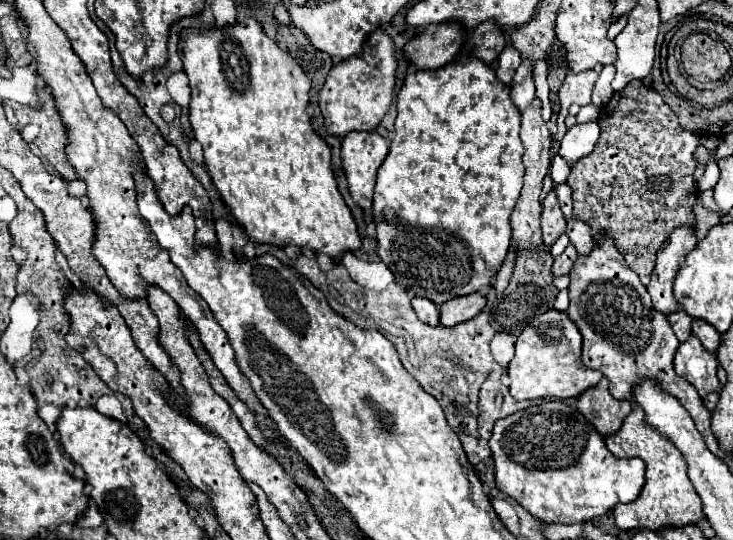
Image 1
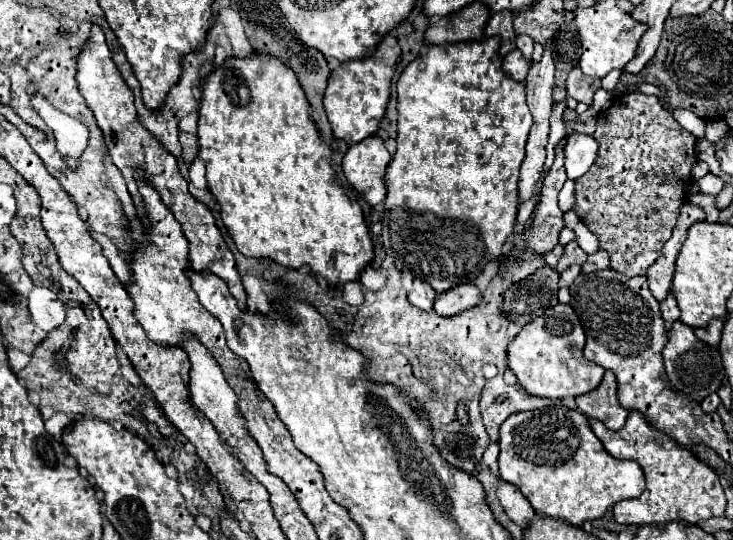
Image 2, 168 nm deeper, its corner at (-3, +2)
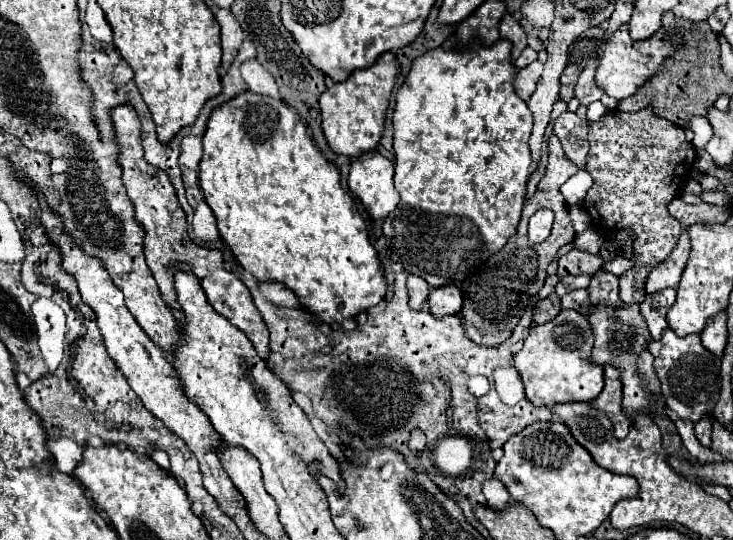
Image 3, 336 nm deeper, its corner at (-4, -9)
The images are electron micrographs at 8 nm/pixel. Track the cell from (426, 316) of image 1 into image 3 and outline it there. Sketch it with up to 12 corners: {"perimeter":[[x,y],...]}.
{"perimeter":[[408,275],[410,309],[420,311],[430,287],[416,275]]}

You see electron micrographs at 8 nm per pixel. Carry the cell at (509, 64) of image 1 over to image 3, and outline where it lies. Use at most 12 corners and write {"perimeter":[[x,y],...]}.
{"perimeter":[[542,63],[518,69],[514,87],[528,101],[542,75]]}

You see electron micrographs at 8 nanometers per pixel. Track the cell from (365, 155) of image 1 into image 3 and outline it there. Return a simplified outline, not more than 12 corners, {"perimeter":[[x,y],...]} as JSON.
{"perimeter":[[378,151],[352,161],[348,189],[374,219],[400,201],[392,161]]}

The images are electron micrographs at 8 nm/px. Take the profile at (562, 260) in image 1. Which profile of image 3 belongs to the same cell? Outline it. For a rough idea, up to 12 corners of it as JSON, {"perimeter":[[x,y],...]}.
{"perimeter":[[574,249],[558,259],[558,277],[596,273],[600,253]]}

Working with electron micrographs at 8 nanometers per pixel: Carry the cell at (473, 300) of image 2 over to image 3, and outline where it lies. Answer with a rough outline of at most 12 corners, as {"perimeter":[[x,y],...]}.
{"perimeter":[[456,285],[432,289],[428,305],[434,317],[456,315],[462,293]]}

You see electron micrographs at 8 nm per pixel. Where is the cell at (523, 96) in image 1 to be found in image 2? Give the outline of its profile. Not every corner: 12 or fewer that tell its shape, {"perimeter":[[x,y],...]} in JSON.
{"perimeter":[[517,36],[517,48],[525,60],[533,62],[533,40]]}

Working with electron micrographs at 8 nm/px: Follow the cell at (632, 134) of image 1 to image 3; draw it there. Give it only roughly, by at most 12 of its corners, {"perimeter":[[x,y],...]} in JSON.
{"perimeter":[[608,111],[588,121],[584,209],[636,267],[678,243],[668,203],[694,165],[684,129]]}

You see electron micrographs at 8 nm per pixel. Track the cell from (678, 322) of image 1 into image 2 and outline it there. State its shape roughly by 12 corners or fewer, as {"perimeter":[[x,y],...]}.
{"perimeter":[[673,294],[661,302],[661,316],[669,330],[679,320],[681,310]]}

